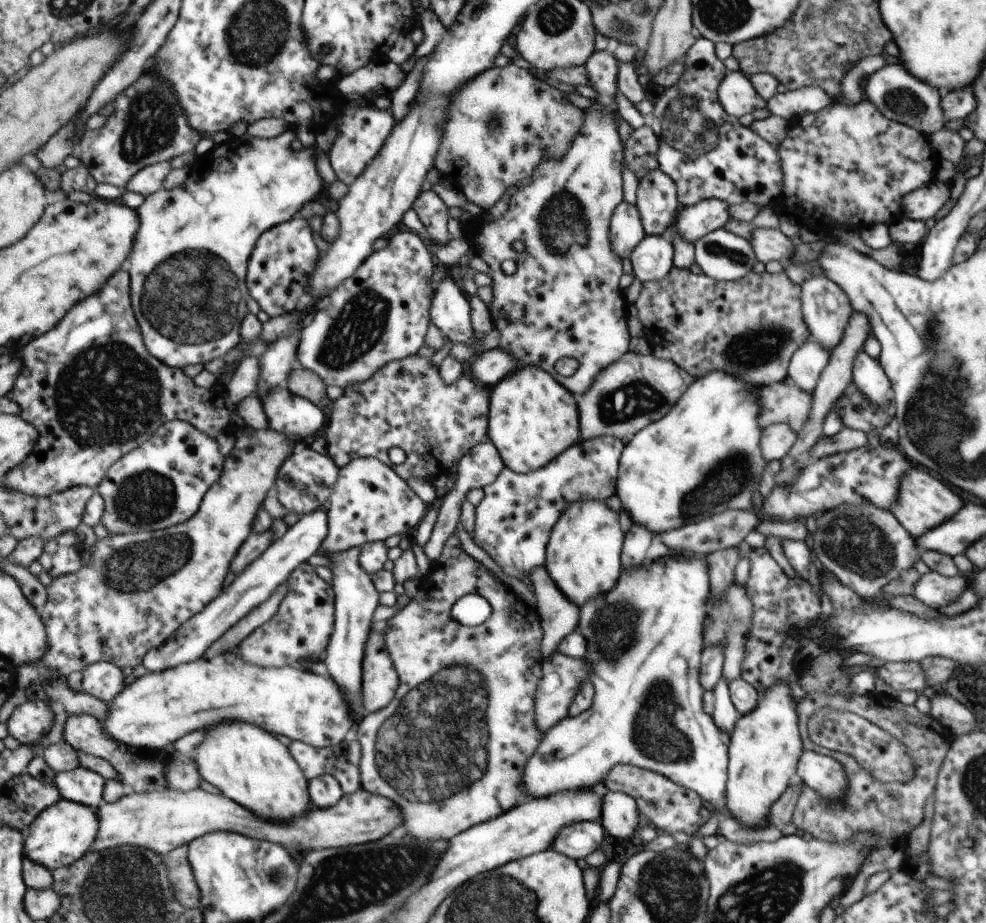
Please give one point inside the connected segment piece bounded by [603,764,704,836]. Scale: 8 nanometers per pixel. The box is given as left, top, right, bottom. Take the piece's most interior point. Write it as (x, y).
(670, 807)

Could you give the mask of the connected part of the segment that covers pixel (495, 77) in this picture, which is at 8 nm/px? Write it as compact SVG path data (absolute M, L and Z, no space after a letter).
M514 64L490 68L456 92L444 128L444 148L436 168L448 168L451 184L464 198L485 211L510 186L528 178L544 160L562 160L583 132L587 113L568 100L568 94Z

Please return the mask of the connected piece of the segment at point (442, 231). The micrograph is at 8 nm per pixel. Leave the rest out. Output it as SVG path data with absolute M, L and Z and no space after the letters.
M424 192L424 196L420 196L420 200L416 200L416 208L414 212L418 214L420 222L426 228L430 240L438 248L442 248L450 242L448 237L448 207L444 204L440 197L434 192Z

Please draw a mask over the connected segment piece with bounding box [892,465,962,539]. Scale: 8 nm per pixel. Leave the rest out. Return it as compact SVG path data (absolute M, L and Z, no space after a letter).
M913 466L908 476L903 480L899 491L899 503L893 510L893 514L899 519L900 524L907 529L911 536L920 538L933 528L939 527L952 516L958 514L962 510L962 500L940 480L936 480L934 476L930 476L924 470L918 470L918 466Z

